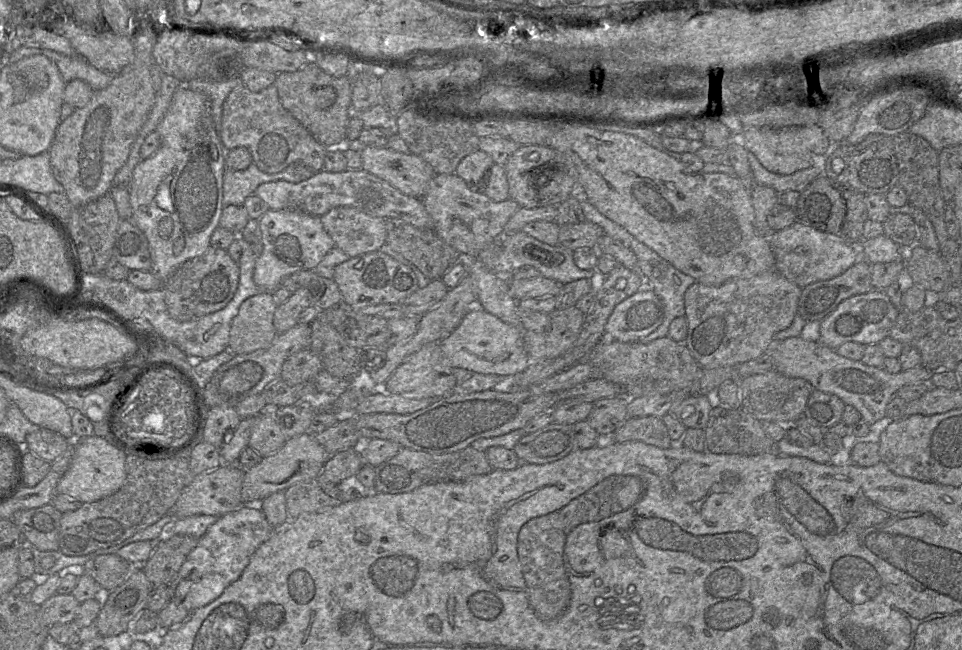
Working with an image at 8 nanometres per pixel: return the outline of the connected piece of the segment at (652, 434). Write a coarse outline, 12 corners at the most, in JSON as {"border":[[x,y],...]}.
{"border":[[628,418],[613,434],[618,443],[675,444],[662,419]]}

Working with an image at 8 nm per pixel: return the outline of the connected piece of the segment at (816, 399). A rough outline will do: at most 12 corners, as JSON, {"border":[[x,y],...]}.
{"border":[[814,389],[803,417],[829,429],[842,421],[844,402]]}

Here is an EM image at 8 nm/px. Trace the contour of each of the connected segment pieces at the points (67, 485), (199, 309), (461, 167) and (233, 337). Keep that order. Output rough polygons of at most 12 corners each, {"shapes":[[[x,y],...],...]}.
{"shapes":[[[102,437],[71,441],[57,494],[95,502],[126,479],[126,452]],[[210,246],[164,282],[169,315],[189,321],[223,309],[239,265]],[[478,149],[462,159],[456,174],[472,191],[485,193],[492,157]],[[273,291],[246,299],[230,326],[235,354],[268,348],[277,331]]]}

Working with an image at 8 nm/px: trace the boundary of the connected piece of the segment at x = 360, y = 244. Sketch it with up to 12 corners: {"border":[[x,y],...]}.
{"border":[[347,206],[320,219],[350,258],[386,244],[386,219]]}

